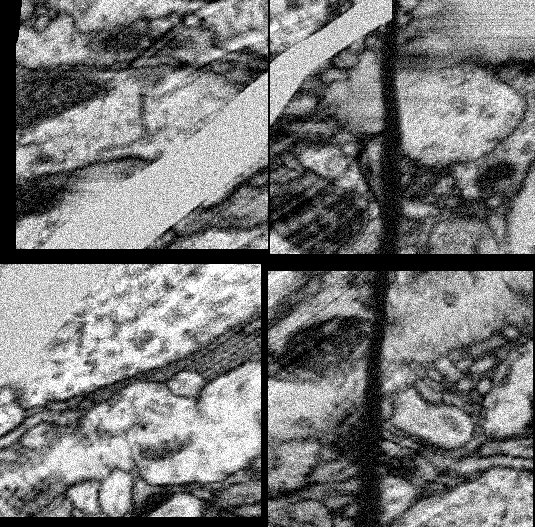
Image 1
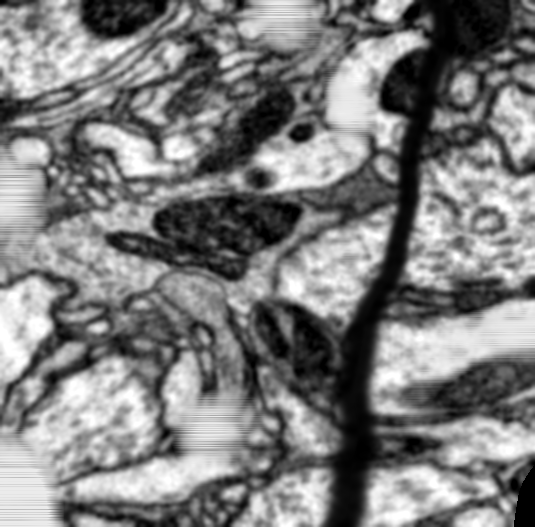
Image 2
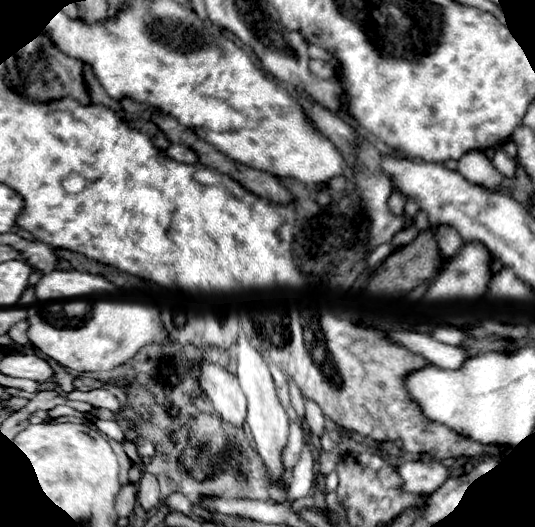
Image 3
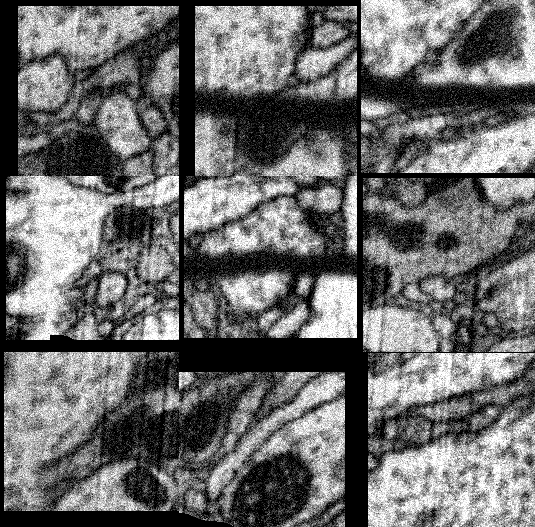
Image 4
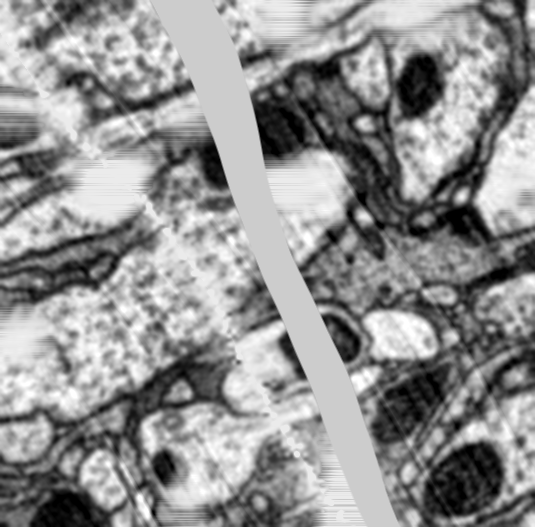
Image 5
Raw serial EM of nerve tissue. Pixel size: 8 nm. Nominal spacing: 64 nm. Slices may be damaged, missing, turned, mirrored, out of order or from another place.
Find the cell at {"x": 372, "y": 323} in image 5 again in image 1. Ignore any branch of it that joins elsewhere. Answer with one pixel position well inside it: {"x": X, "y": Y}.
{"x": 445, "y": 426}

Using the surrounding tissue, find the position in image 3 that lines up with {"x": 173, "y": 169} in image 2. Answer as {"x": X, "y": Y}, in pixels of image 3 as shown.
{"x": 251, "y": 388}

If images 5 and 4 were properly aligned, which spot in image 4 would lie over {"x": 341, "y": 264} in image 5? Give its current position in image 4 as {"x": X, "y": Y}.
{"x": 156, "y": 407}

